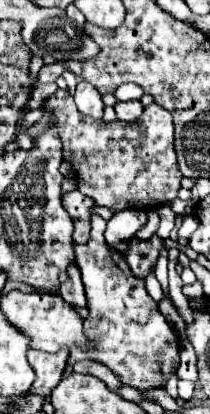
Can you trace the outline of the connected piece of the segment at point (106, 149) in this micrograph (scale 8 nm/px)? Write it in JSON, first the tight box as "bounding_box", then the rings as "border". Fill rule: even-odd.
{"bounding_box":[29,91,181,213],"border":[[[57,91],[45,101],[45,115],[29,131],[35,137],[37,129],[49,125],[49,117],[55,115],[59,135],[63,141],[63,159],[75,169],[79,191],[91,197],[99,207],[109,207],[115,213],[123,209],[145,209],[171,203],[181,189],[181,173],[177,169],[174,149],[174,123],[169,111],[151,103],[145,107],[139,121],[133,123],[103,123],[95,121],[75,107],[69,91]]]}

